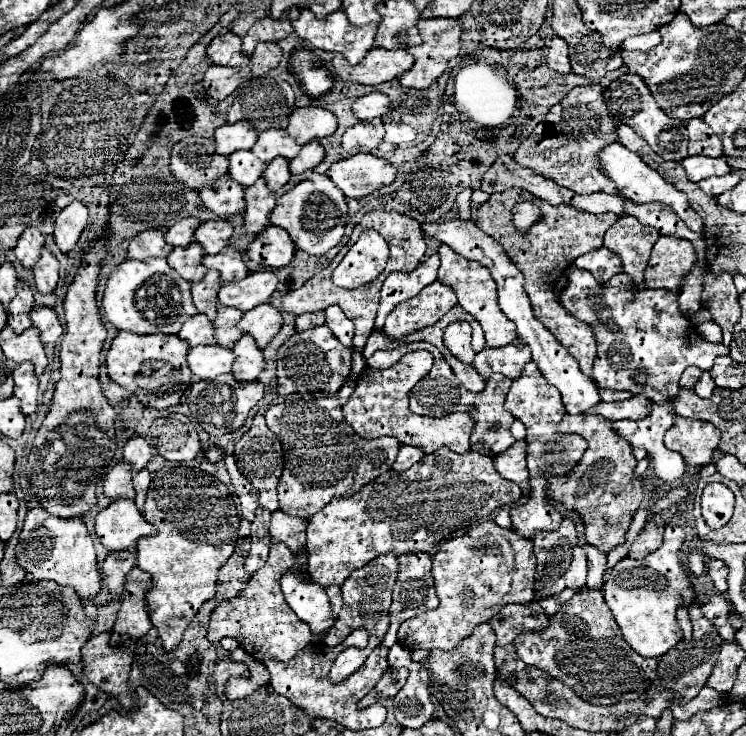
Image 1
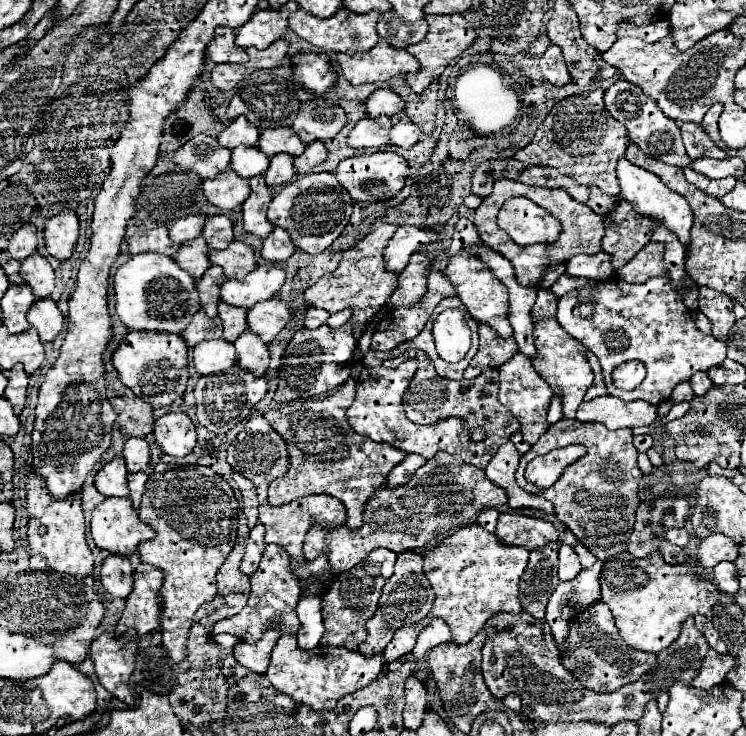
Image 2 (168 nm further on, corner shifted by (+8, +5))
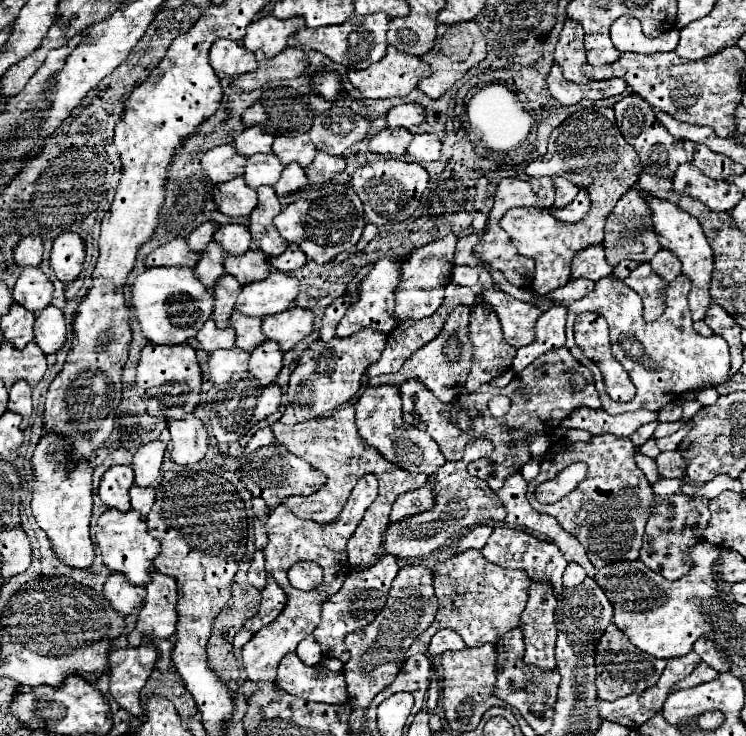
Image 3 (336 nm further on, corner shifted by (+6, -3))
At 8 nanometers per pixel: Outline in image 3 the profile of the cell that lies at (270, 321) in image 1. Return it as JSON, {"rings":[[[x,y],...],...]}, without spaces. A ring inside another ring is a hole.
{"rings":[[[290,308],[274,316],[264,316],[262,332],[268,340],[278,342],[282,350],[290,350],[312,332],[312,312],[304,308]]]}

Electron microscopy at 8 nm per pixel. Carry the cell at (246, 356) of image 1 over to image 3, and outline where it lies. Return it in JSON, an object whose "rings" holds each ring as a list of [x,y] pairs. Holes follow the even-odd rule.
{"rings":[[[266,340],[250,352],[250,362],[248,362],[248,372],[262,384],[268,386],[274,382],[282,368],[282,350],[278,348],[276,342]]]}

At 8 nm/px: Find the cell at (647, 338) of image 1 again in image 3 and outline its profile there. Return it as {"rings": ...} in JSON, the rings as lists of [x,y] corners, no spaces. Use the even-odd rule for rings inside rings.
{"rings":[[[606,276],[596,282],[594,290],[584,296],[582,300],[576,300],[574,304],[568,306],[568,322],[566,322],[566,346],[574,354],[578,362],[588,366],[594,374],[594,384],[602,400],[602,408],[608,414],[622,414],[622,412],[632,412],[632,410],[662,410],[666,404],[676,402],[684,392],[696,390],[702,386],[716,386],[722,384],[730,378],[730,354],[728,354],[728,344],[722,336],[710,336],[704,338],[696,334],[692,328],[692,316],[688,308],[688,290],[690,290],[690,280],[686,276],[676,278],[674,282],[668,284],[666,290],[666,310],[662,312],[660,318],[654,322],[644,320],[644,310],[642,310],[642,298],[638,292],[630,290],[626,284],[614,280],[612,276]],[[580,312],[598,312],[608,320],[610,328],[610,346],[612,346],[612,356],[626,368],[630,374],[630,380],[636,386],[636,396],[630,402],[614,402],[606,390],[604,390],[604,378],[598,370],[598,364],[590,358],[584,356],[584,350],[574,342],[574,320]]]}

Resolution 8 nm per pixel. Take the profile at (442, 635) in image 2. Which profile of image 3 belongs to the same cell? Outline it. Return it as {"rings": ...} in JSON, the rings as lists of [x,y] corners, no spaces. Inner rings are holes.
{"rings":[[[442,628],[442,630],[438,630],[438,632],[432,636],[432,642],[430,642],[430,646],[428,646],[428,652],[430,652],[432,656],[440,656],[440,654],[446,652],[446,650],[462,650],[462,648],[466,648],[464,640],[462,640],[458,634],[454,634],[452,630]]]}

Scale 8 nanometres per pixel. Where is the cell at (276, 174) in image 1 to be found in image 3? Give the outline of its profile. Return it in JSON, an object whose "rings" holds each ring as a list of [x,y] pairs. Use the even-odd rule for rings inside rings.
{"rings":[[[288,164],[284,166],[282,170],[282,176],[280,180],[274,184],[274,192],[278,196],[284,196],[284,194],[292,194],[292,192],[298,192],[302,188],[308,186],[308,180],[306,180],[306,174],[304,170],[298,166],[298,164]]]}

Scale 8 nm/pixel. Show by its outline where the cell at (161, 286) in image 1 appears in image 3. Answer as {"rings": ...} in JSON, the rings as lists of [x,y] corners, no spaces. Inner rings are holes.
{"rings":[[[146,268],[136,276],[134,284],[130,286],[130,294],[132,316],[136,318],[140,332],[154,344],[184,344],[188,338],[194,338],[200,332],[212,314],[212,290],[196,280],[192,268]]]}

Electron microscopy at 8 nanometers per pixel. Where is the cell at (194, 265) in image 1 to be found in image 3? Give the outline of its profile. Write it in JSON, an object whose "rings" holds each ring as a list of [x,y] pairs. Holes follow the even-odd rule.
{"rings":[[[210,242],[208,248],[200,254],[198,264],[194,266],[194,274],[198,276],[198,280],[202,280],[202,284],[206,284],[206,288],[214,288],[216,280],[224,274],[222,262],[224,262],[224,250],[220,248],[220,244]]]}

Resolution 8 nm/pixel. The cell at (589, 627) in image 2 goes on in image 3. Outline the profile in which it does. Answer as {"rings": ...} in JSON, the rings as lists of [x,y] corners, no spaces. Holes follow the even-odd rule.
{"rings":[[[610,624],[606,628],[606,632],[602,634],[602,638],[598,640],[594,662],[598,664],[596,688],[598,688],[600,700],[616,700],[616,698],[628,696],[632,692],[642,692],[642,690],[650,688],[652,684],[658,682],[658,678],[666,666],[666,660],[654,658],[654,656],[642,652],[640,648],[634,648],[628,642],[628,638],[614,624]]]}

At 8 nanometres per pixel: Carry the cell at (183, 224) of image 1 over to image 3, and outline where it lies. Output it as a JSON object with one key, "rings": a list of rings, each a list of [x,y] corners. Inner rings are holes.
{"rings":[[[204,222],[202,226],[194,228],[194,232],[190,232],[186,244],[194,250],[194,252],[202,252],[206,248],[206,244],[212,240],[212,234],[216,232],[218,224],[216,222]]]}

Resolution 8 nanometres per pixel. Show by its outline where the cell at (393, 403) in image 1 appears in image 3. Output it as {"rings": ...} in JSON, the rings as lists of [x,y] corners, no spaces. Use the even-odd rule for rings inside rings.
{"rings":[[[392,384],[368,386],[354,406],[356,406],[356,428],[360,438],[364,438],[368,446],[374,446],[392,464],[414,474],[424,472],[430,476],[446,462],[438,444],[434,444],[434,440],[426,432],[420,432],[418,428],[402,420],[400,392]]]}

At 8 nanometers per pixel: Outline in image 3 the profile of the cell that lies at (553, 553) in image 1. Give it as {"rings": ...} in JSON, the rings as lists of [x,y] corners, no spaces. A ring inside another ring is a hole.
{"rings":[[[532,580],[528,590],[528,602],[520,618],[520,628],[526,642],[526,664],[536,664],[542,670],[556,668],[554,644],[556,644],[556,626],[554,626],[554,608],[556,592],[544,580]]]}

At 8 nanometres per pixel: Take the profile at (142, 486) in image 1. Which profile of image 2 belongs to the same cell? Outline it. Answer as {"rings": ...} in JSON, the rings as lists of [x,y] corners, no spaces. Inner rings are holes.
{"rings":[[[144,472],[138,474],[128,474],[128,488],[130,488],[130,498],[134,508],[140,508],[140,498],[144,494],[144,484],[146,484],[148,476]]]}

